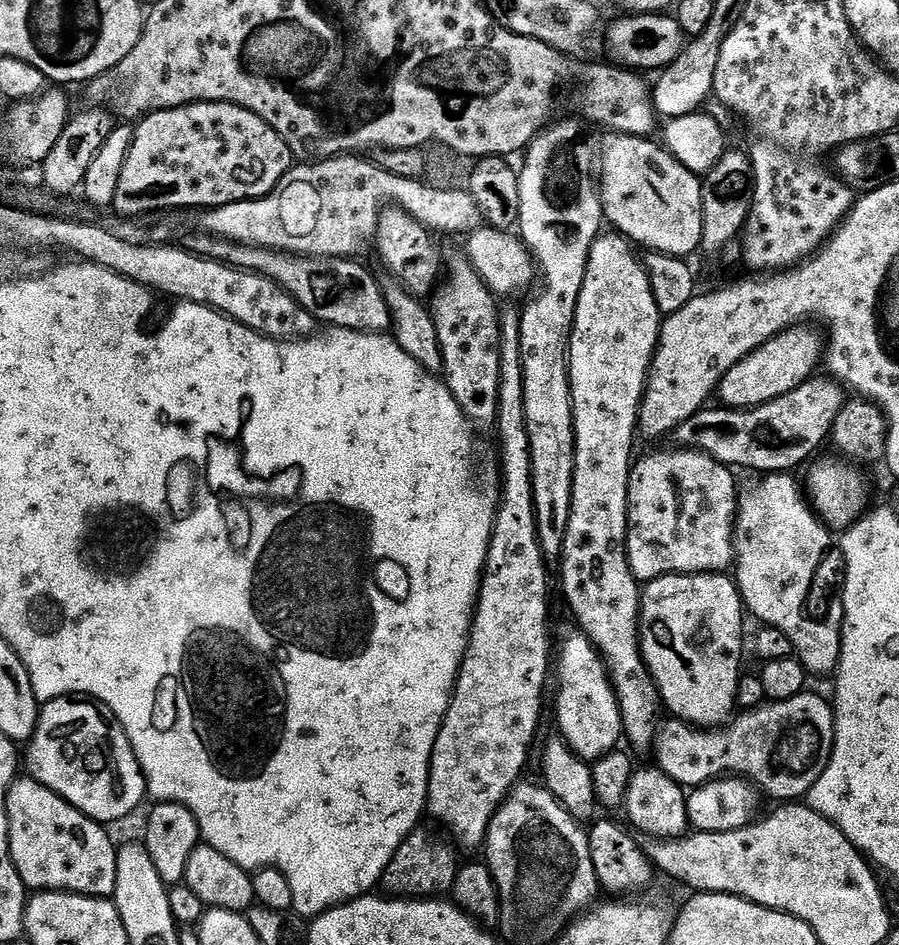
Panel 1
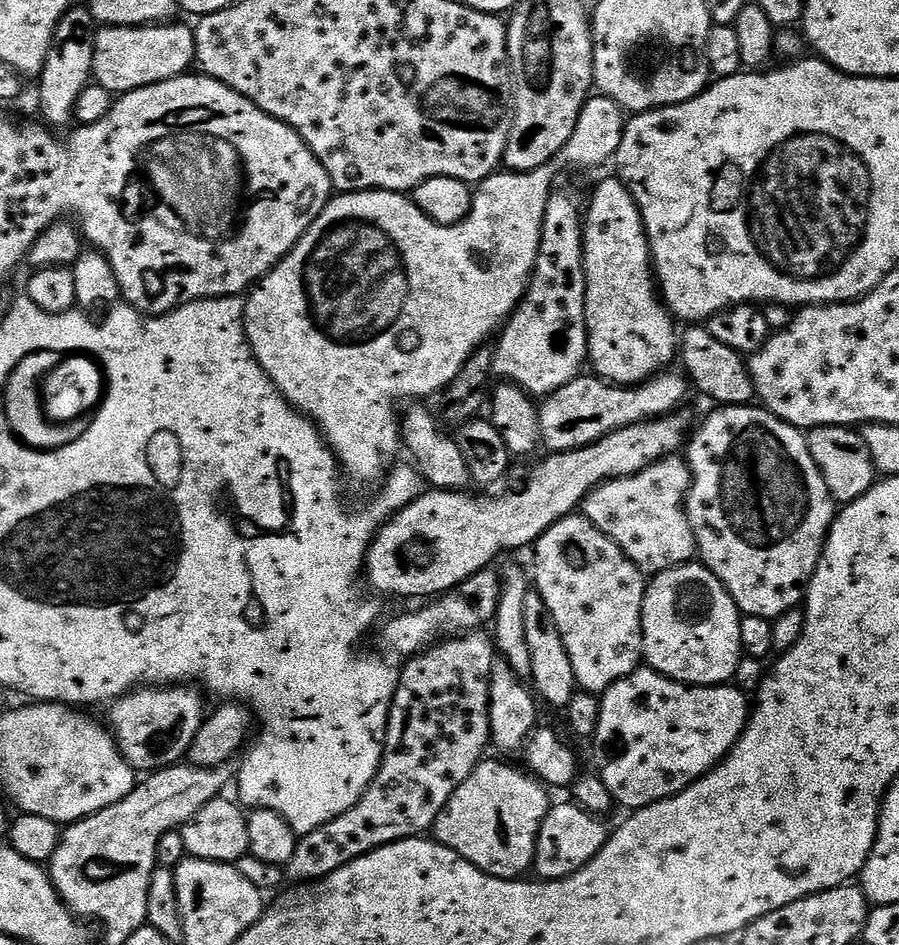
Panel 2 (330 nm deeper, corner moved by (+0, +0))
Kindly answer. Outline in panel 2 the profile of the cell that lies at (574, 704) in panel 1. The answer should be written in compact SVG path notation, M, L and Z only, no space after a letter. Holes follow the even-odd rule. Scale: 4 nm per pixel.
M573 514L571 516L564 516L555 524L554 527L549 528L547 532L540 535L539 540L534 545L536 551L536 576L534 572L534 588L540 593L544 599L544 605L548 608L548 613L554 618L554 622L558 626L560 633L564 635L564 645L570 654L570 660L574 666L574 676L577 685L585 692L593 694L603 694L610 685L618 682L622 678L626 678L637 668L641 667L642 657L644 654L644 594L646 591L646 576L641 572L637 566L625 552L619 548L614 541L612 541L605 532L598 529L588 520L587 516L583 514Z

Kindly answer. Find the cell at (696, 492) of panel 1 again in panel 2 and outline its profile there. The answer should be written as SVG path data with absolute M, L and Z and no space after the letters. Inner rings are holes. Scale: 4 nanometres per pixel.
M679 455L651 464L633 476L610 480L584 499L583 515L639 566L645 574L665 572L689 563L697 555L696 535L688 520L686 501L692 471Z

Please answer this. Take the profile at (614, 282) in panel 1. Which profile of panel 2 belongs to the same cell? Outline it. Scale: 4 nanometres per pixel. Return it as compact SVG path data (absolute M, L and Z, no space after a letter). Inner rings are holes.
M604 180L593 190L583 233L591 371L610 384L641 385L673 367L672 359L678 356L678 332L676 336L674 317L658 295L644 218L623 180Z

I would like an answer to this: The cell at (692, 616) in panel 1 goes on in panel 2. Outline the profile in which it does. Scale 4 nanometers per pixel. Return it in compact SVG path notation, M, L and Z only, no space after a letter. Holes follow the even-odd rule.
M700 562L680 564L651 577L644 594L644 654L647 667L680 684L724 686L735 677L742 657L742 613L723 582Z

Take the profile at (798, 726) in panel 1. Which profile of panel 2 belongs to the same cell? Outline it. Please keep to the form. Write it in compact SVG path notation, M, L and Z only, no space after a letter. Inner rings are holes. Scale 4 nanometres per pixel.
M641 666L626 678L614 682L602 694L600 721L594 737L600 751L598 775L619 807L621 804L627 810L649 808L684 792L721 763L740 741L749 715L749 697L735 686L680 684L661 672Z

